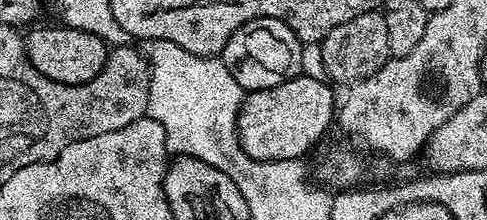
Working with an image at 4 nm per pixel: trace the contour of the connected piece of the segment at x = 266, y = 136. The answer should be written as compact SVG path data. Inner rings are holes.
M308 75L292 77L270 89L252 90L242 100L237 116L241 149L256 161L271 161L275 155L289 155L292 149L305 145L305 133L325 133L335 121L334 86L328 80L311 79Z

